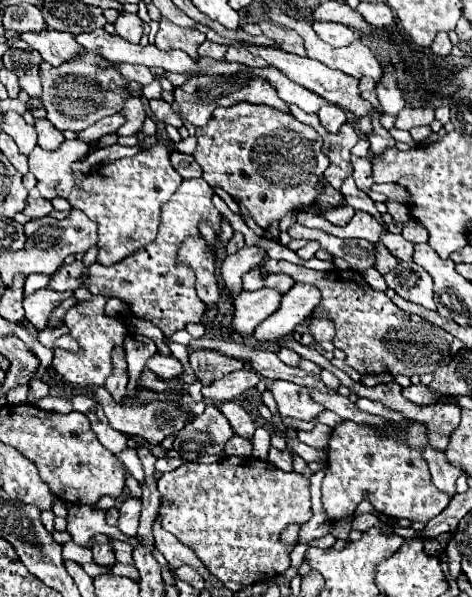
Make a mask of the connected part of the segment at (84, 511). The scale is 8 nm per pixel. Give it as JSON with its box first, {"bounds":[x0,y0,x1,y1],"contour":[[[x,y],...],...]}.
{"bounds":[67,506,141,548],"contour":[[[69,506],[69,516],[67,516],[67,532],[73,536],[73,542],[87,546],[89,540],[95,534],[105,534],[113,536],[123,542],[131,544],[133,548],[138,548],[141,543],[137,538],[125,536],[115,526],[109,526],[105,522],[105,512],[95,508],[95,506]]]}

